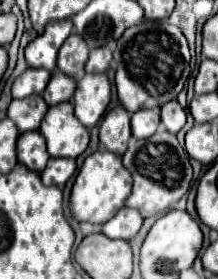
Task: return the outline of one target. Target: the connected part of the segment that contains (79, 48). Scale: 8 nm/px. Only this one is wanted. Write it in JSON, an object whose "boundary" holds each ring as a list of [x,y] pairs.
{"boundary":[[[78,34],[68,36],[66,44],[62,44],[58,52],[58,70],[62,70],[66,76],[78,76],[84,70],[88,52],[86,42]]]}

